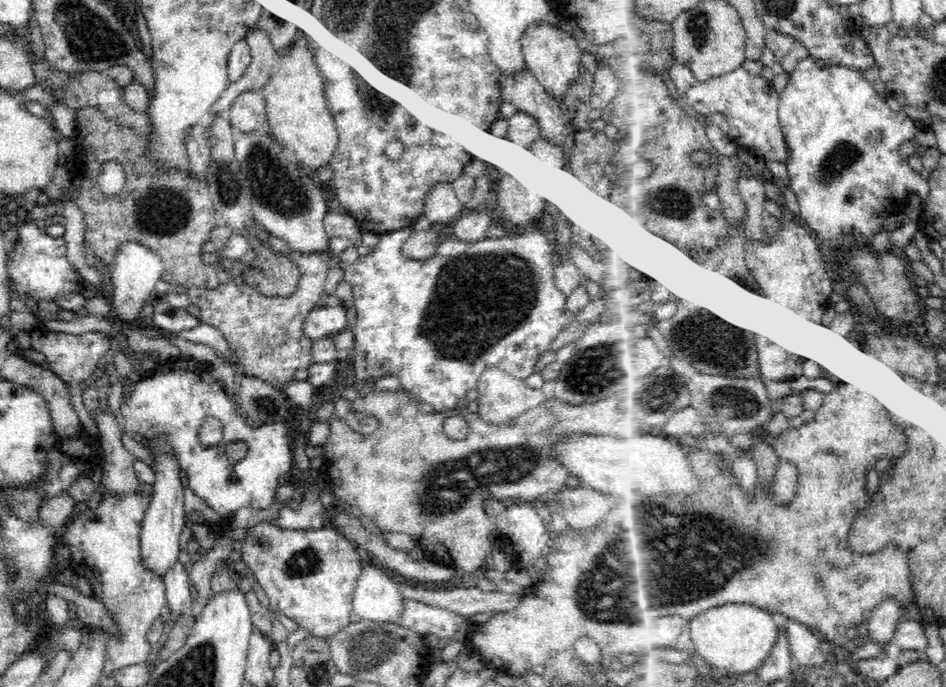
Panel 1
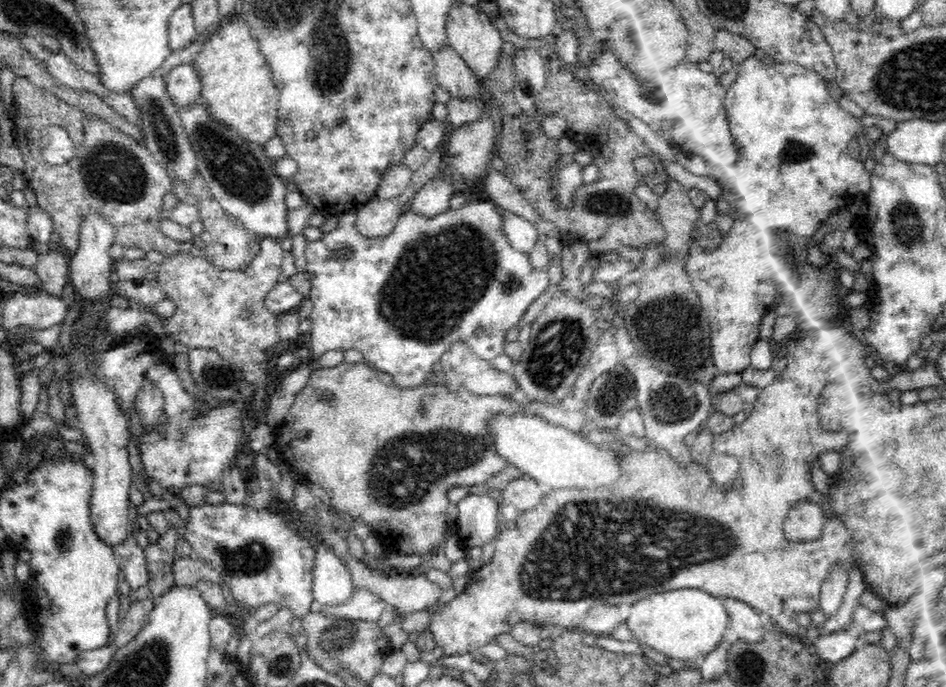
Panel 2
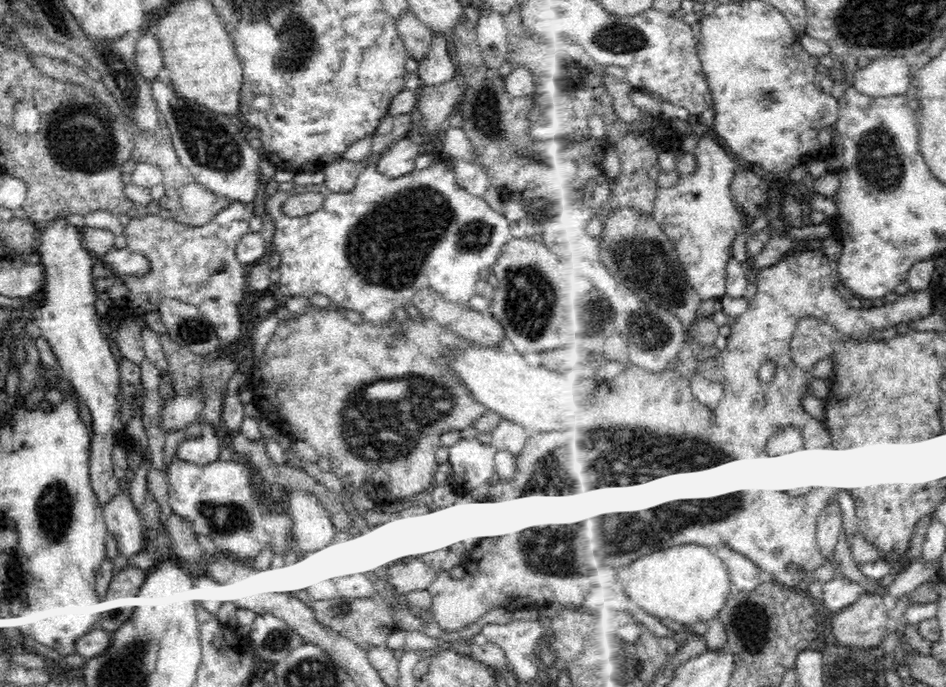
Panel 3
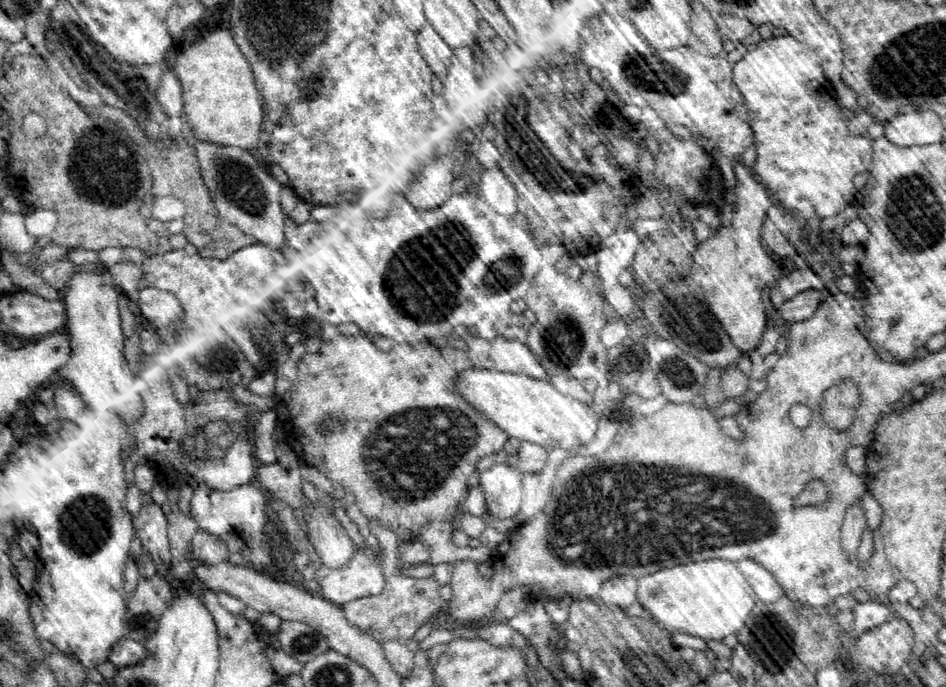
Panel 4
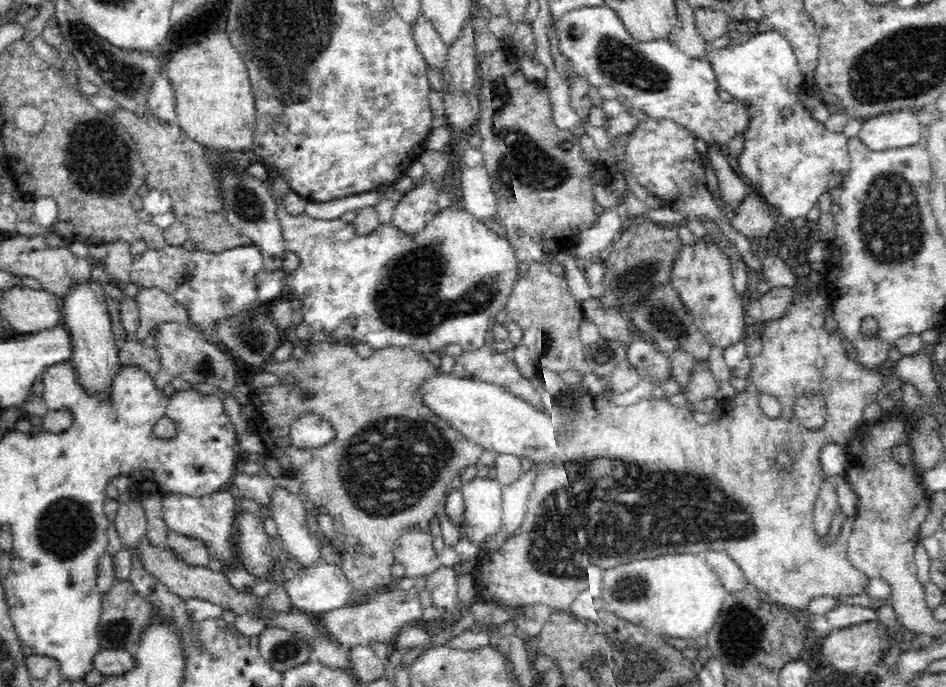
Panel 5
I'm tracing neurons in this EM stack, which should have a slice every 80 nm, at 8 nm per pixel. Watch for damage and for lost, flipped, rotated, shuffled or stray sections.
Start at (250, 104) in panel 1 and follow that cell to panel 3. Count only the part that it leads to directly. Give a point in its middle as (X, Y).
(149, 61)

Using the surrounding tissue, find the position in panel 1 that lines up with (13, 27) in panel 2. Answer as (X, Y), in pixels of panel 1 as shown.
(85, 55)

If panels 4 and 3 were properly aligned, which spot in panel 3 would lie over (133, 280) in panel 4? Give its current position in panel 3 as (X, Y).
(111, 243)

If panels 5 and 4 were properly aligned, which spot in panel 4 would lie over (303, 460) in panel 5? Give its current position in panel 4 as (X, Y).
(325, 448)

